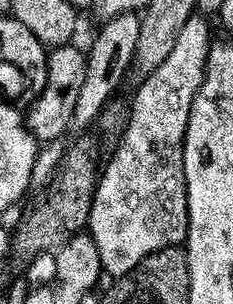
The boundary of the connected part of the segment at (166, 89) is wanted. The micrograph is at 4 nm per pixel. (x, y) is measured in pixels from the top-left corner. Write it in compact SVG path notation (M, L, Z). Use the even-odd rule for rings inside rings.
M196 17L184 25L168 61L156 69L156 73L141 80L142 88L129 106L130 121L126 132L117 140L114 160L105 164L98 180L98 192L90 214L88 234L100 249L102 270L111 280L117 281L134 270L152 253L160 253L169 247L182 247L190 232L190 210L188 209L188 185L186 184L186 134L192 105L206 80L206 66L210 56L212 38L205 18Z

